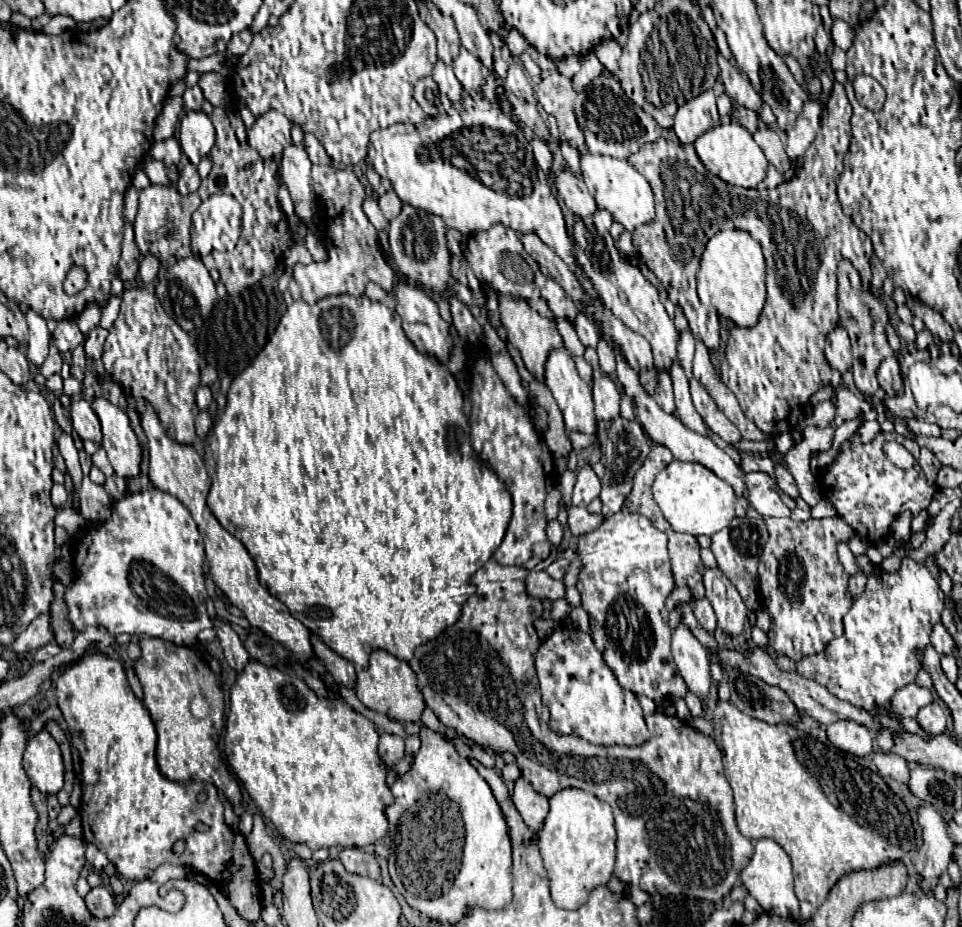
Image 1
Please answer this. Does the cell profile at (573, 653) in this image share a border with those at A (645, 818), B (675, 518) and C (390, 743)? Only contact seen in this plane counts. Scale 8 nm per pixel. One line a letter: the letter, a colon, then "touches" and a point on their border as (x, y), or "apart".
A: touches (600, 743)
B: apart
C: apart

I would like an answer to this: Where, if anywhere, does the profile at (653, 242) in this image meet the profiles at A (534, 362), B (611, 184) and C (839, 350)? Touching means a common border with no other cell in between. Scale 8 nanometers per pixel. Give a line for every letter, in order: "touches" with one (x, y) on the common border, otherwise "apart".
A: apart
B: touches (651, 189)
C: touches (825, 354)

